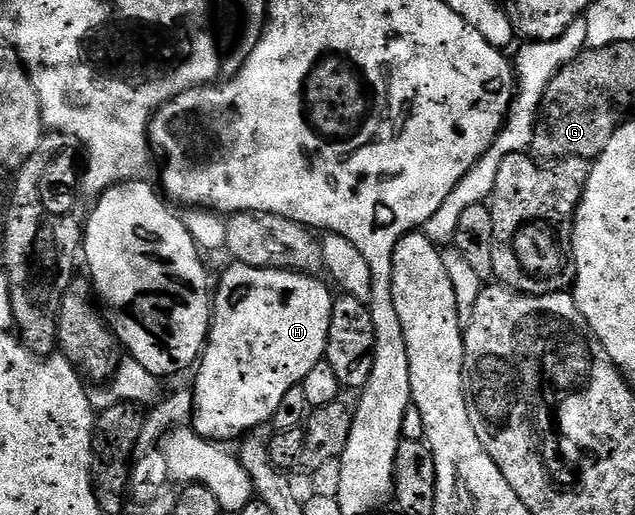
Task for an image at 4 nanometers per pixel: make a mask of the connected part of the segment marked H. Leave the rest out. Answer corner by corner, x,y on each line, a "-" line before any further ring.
230,263
230,266
222,273
222,278
217,278
216,288
212,293
212,312
210,314
210,333
206,336
206,347
202,351
200,360
197,362
196,370
198,374
194,377
192,392
194,394
194,416
192,418
192,428
195,433
199,433
204,440
211,443
237,442
247,435
258,431
262,424
273,422
276,415
276,407
284,399
292,387
301,385
303,379
312,371
312,367
323,364
326,356
326,344
328,343
328,327
330,326
330,316
334,306
335,294
330,293
331,286
325,280
308,273
293,273
290,269
272,269
269,267
248,267
237,263

